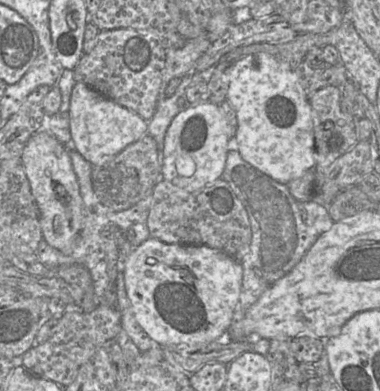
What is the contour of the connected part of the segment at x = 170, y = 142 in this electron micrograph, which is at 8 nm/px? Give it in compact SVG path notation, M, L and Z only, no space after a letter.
M207 101L190 105L172 120L164 138L161 178L179 190L198 192L222 178L232 128L220 106Z

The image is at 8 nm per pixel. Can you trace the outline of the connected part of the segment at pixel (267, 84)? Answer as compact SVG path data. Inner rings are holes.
M267 53L245 56L228 69L229 87L226 100L236 112L236 150L250 165L275 181L287 185L305 172L314 170L317 162L312 109L299 79L287 64Z

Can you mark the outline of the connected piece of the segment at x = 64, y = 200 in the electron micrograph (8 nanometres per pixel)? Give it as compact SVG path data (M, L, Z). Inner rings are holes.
M41 129L27 141L21 158L39 209L43 239L62 253L71 253L82 225L82 198L68 148Z

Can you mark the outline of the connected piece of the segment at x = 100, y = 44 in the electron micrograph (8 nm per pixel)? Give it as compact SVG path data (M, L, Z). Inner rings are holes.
M119 28L100 31L97 42L89 53L83 53L73 70L76 83L81 82L117 104L149 121L157 107L166 62L166 49L158 42L158 36L147 30Z

